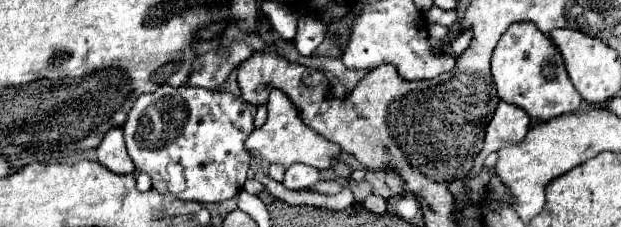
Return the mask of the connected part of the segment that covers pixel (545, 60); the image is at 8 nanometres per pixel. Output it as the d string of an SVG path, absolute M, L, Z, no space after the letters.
M529 21L513 23L501 35L491 57L491 75L499 99L525 109L531 117L539 117L541 121L577 111L583 103L581 95L571 85L559 49L555 49L555 43L551 41L551 37L547 37L547 33L539 31Z

